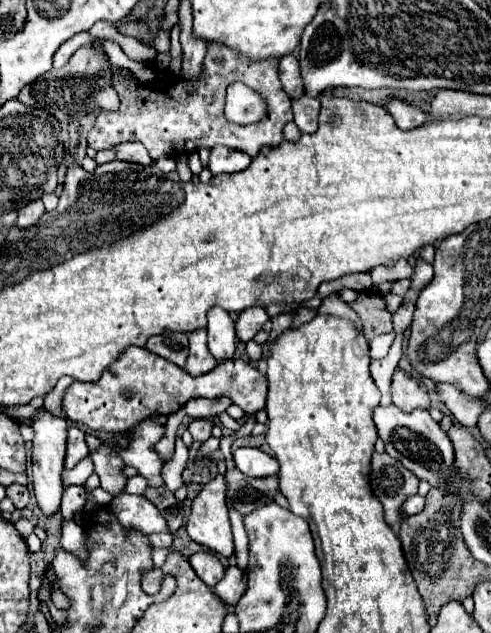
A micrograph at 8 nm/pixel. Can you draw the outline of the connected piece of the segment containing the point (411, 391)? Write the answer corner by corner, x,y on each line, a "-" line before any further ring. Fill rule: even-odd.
396,371
392,377
392,401
398,409
404,413
414,411
416,407
430,409
430,397
428,397
428,387
424,381
414,379
406,375
404,371

